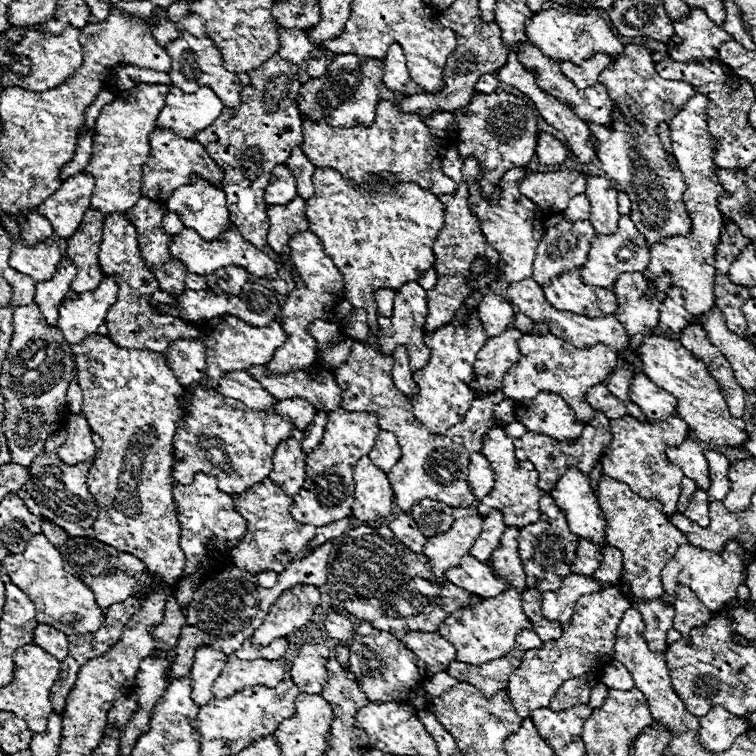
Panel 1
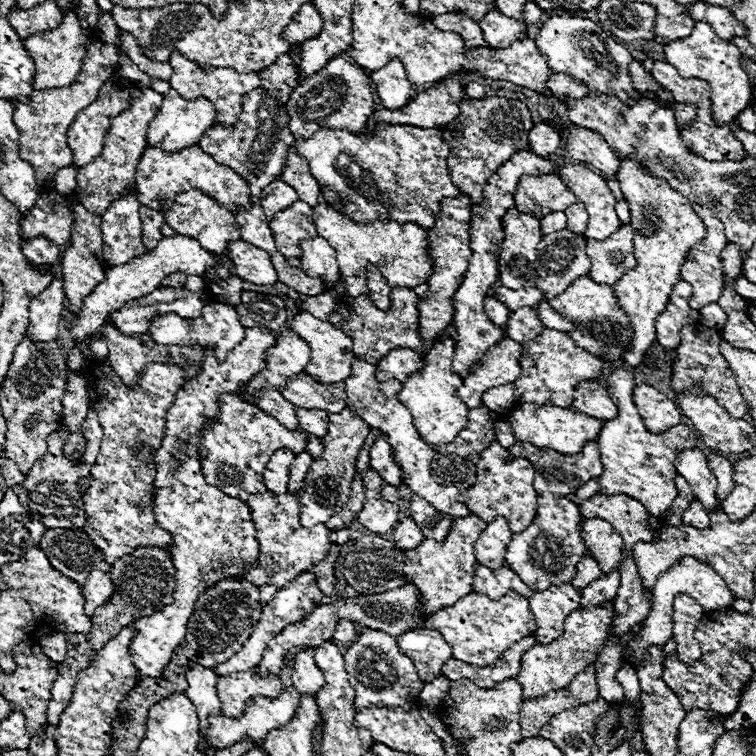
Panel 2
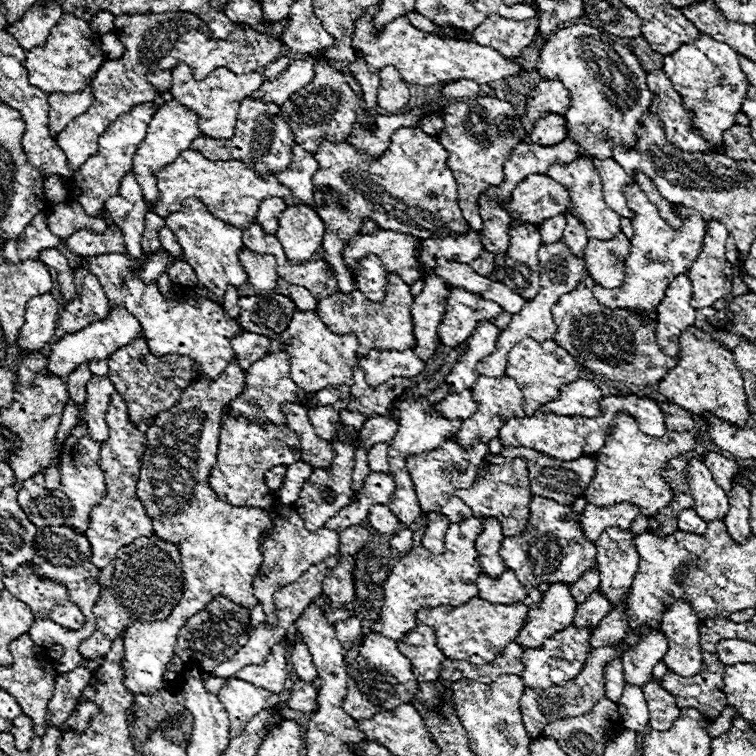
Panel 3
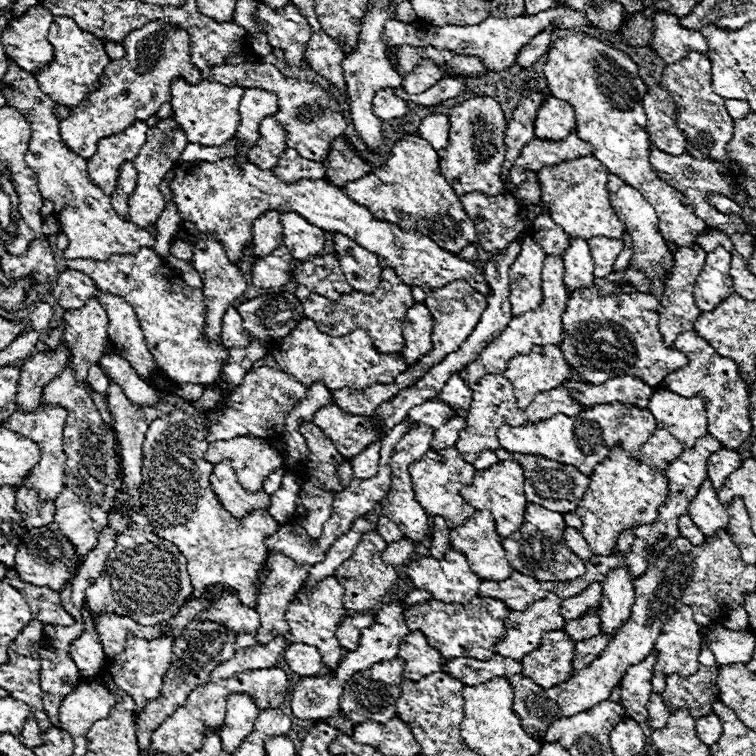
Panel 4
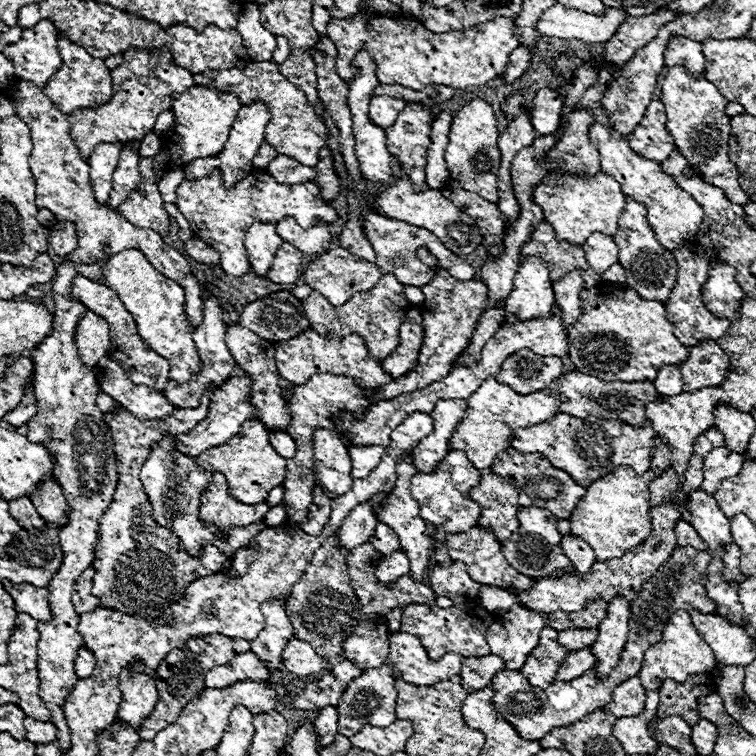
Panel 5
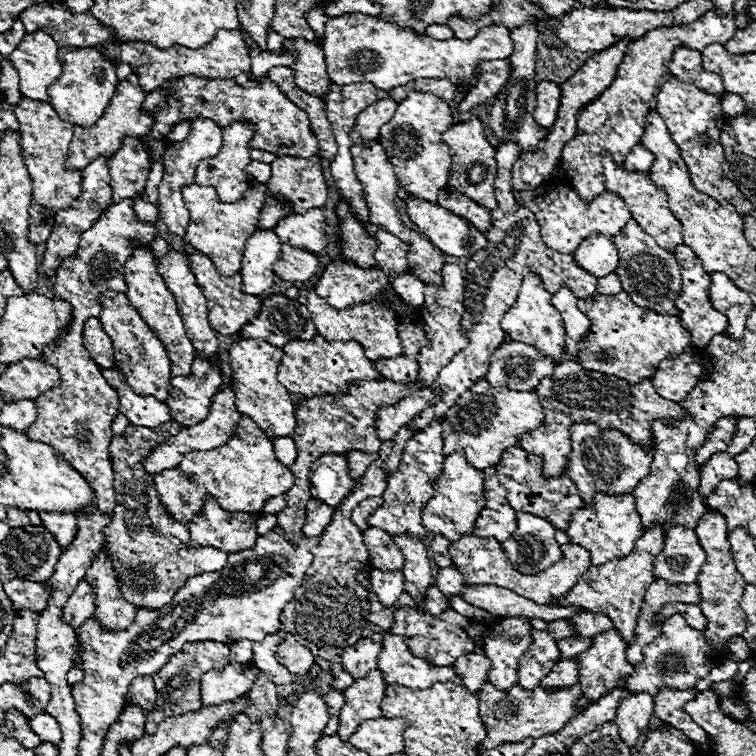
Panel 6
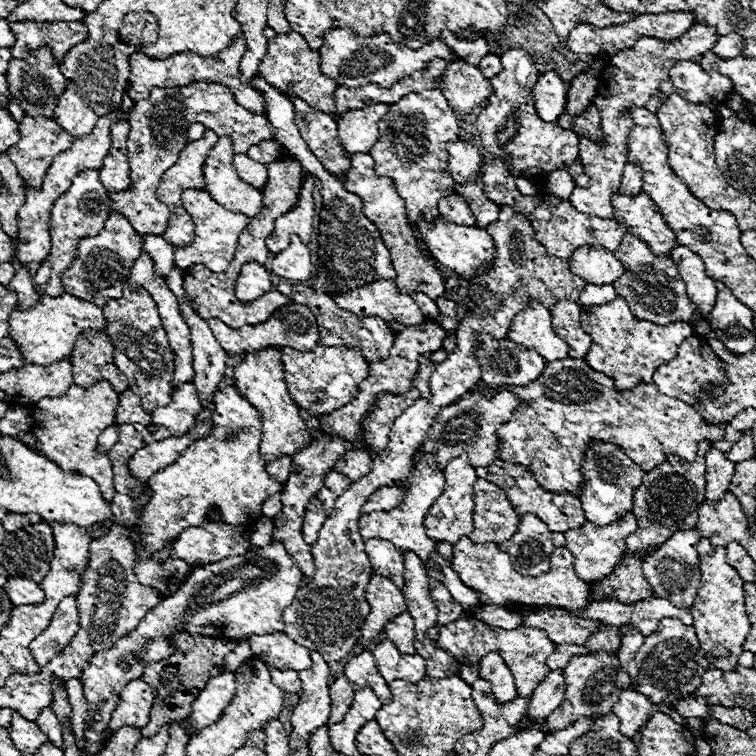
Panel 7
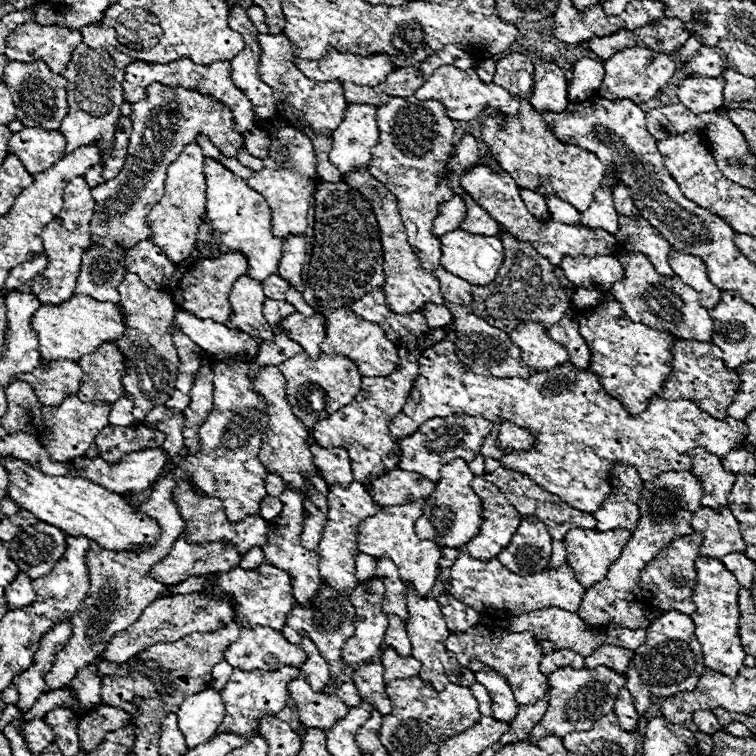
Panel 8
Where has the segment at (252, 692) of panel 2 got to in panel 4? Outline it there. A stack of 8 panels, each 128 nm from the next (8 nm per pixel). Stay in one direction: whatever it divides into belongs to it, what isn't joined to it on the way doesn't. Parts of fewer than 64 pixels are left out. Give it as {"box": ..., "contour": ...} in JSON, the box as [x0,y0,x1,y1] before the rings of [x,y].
{"box":[220,694,260,754],"contour":[[[230,694],[226,704],[228,708],[220,738],[222,738],[222,748],[228,754],[232,754],[242,744],[242,740],[252,732],[260,708],[248,694]]]}

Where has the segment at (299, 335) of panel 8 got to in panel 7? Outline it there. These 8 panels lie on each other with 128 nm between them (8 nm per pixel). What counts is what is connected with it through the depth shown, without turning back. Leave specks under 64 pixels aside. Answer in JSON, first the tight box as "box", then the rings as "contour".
{"box":[208,310,318,354],"contour":[[[278,310],[272,314],[270,320],[266,320],[264,324],[256,324],[256,326],[244,326],[238,330],[228,328],[224,322],[212,318],[208,320],[210,330],[214,334],[214,338],[220,342],[220,346],[228,352],[228,354],[246,354],[246,352],[254,352],[266,346],[288,346],[288,348],[296,348],[296,350],[312,350],[318,344],[318,336],[316,336],[316,324],[312,318],[298,318],[300,324],[294,324],[294,316],[278,316]]]}

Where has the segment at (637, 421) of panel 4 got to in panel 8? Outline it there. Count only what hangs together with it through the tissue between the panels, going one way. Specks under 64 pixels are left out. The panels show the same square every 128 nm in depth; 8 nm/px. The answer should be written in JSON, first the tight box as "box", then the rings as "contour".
{"box":[592,464,644,532],"contour":[[[614,464],[612,468],[612,492],[608,498],[600,504],[592,516],[596,518],[596,530],[614,530],[614,528],[626,528],[630,532],[636,530],[636,522],[640,518],[638,500],[640,490],[644,482],[634,470],[634,466],[628,464]]]}

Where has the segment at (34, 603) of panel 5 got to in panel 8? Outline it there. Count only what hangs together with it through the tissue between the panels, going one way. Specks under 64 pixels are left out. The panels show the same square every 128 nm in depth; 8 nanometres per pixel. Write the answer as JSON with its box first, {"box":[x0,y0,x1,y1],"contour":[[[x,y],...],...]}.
{"box":[4,572,36,610],"contour":[[[18,572],[14,582],[10,582],[4,592],[6,592],[8,610],[24,608],[24,606],[28,606],[28,604],[32,604],[36,600],[36,592],[32,588],[32,580],[24,572]]]}

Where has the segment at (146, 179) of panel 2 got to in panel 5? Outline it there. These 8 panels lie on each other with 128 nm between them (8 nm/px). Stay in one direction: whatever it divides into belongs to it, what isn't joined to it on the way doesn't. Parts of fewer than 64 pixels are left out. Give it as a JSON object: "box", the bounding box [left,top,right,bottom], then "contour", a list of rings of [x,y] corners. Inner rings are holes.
{"box":[176,170,476,288],"contour":[[[212,170],[212,174],[200,180],[184,180],[178,190],[176,206],[190,222],[194,234],[208,242],[220,254],[220,266],[230,276],[244,276],[250,270],[248,252],[244,246],[244,236],[250,224],[254,222],[280,222],[286,216],[296,218],[300,226],[314,226],[318,220],[326,222],[328,226],[338,220],[338,212],[330,202],[320,198],[320,186],[314,182],[302,182],[284,186],[278,184],[268,172],[252,170],[246,178],[236,182],[232,188],[224,188],[222,172]],[[364,212],[362,214],[362,226],[364,226],[364,234],[366,234],[368,242],[372,244],[374,252],[376,252],[376,266],[380,268],[380,272],[382,274],[394,274],[402,284],[420,286],[422,288],[436,276],[436,270],[426,266],[416,256],[420,246],[426,246],[436,256],[438,270],[448,270],[448,274],[452,274],[454,278],[460,278],[460,280],[472,280],[474,278],[474,272],[476,272],[474,266],[468,264],[466,260],[458,258],[456,254],[452,254],[448,248],[444,248],[442,242],[434,234],[424,230],[424,228],[416,228],[416,226],[400,222],[400,220],[390,220],[390,218],[378,216],[374,212]]]}

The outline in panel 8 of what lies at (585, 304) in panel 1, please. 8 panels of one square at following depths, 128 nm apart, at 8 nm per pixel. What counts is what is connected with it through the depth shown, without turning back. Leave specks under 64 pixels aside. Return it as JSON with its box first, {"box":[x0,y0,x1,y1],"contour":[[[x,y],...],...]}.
{"box":[580,300,678,414],"contour":[[[616,300],[586,308],[580,312],[580,316],[580,334],[586,338],[592,352],[590,370],[596,370],[604,390],[612,394],[612,398],[618,398],[628,408],[628,412],[640,414],[646,408],[648,398],[660,394],[662,382],[672,368],[670,350],[678,338],[668,332],[632,322]]]}

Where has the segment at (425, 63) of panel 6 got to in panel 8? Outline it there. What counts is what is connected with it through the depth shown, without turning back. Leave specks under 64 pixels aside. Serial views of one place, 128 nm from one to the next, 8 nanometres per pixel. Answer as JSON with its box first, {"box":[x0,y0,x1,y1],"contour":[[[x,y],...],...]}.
{"box":[296,48,396,86],"contour":[[[328,48],[324,58],[308,60],[296,58],[296,66],[312,80],[338,80],[356,82],[358,86],[378,86],[386,76],[396,70],[388,54],[344,54],[336,48]]]}

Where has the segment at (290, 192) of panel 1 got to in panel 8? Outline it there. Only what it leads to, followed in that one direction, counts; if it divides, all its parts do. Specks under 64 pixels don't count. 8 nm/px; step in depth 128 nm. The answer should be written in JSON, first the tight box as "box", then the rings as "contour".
{"box":[228,274,274,340],"contour":[[[242,274],[230,292],[230,306],[232,306],[232,320],[228,322],[228,328],[242,330],[250,336],[272,340],[274,332],[272,326],[264,320],[262,304],[266,300],[264,284],[258,280],[252,280],[248,274]]]}

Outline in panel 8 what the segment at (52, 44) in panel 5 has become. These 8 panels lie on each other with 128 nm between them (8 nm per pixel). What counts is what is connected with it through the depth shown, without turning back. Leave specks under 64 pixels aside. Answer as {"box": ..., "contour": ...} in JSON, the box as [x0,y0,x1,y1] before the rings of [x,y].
{"box":[4,62,66,130],"contour":[[[8,62],[4,68],[4,82],[12,94],[16,106],[16,118],[26,128],[44,128],[44,130],[58,130],[62,118],[66,116],[66,78],[60,74],[52,74],[46,62]]]}

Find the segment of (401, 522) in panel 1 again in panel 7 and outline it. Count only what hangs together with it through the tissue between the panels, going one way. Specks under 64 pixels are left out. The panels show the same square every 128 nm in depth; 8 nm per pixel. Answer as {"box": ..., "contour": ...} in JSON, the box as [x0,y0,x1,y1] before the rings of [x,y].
{"box":[360,574,406,646],"contour":[[[372,574],[366,588],[366,600],[370,604],[370,616],[366,618],[362,628],[362,636],[360,636],[362,646],[376,642],[376,636],[384,630],[388,618],[406,610],[402,590],[396,588],[396,584],[390,578],[380,574]]]}

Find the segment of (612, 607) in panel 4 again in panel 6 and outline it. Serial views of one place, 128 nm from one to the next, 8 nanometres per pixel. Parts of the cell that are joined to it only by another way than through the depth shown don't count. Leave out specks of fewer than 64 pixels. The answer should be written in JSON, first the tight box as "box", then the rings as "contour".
{"box":[578,630,634,704],"contour":[[[608,630],[604,634],[598,634],[596,638],[592,638],[590,650],[580,654],[580,658],[578,658],[580,660],[580,680],[578,682],[582,684],[582,692],[584,692],[584,696],[580,698],[582,704],[596,702],[610,690],[626,684],[626,682],[622,682],[622,678],[630,676],[634,672],[634,668],[626,662],[624,652],[626,652],[626,642],[624,642],[624,638],[620,638],[618,630]]]}

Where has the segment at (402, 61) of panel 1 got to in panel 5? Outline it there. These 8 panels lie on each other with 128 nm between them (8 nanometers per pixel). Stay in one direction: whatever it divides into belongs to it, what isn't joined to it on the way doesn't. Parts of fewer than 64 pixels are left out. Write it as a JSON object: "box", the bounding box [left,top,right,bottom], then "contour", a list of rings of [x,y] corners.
{"box":[370,96,404,128],"contour":[[[374,96],[370,100],[370,118],[372,122],[376,122],[376,126],[380,128],[388,128],[392,126],[392,122],[396,122],[400,110],[404,110],[404,100],[392,98],[392,96]]]}

